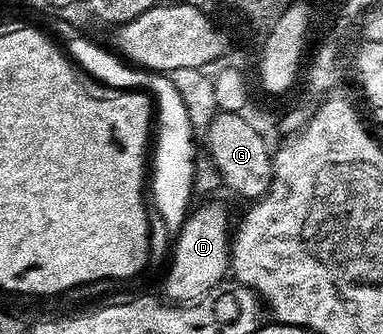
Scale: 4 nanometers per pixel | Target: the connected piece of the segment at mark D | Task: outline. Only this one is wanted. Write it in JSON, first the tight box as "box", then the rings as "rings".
{"box":[165,206,232,304],"rings":[[[202,206],[198,211],[187,217],[182,231],[176,235],[178,242],[174,246],[174,259],[170,262],[170,271],[166,274],[166,294],[165,297],[175,304],[185,304],[196,302],[209,292],[212,287],[227,277],[230,264],[230,247],[232,245],[232,222],[226,215],[226,210],[222,206]]]}

